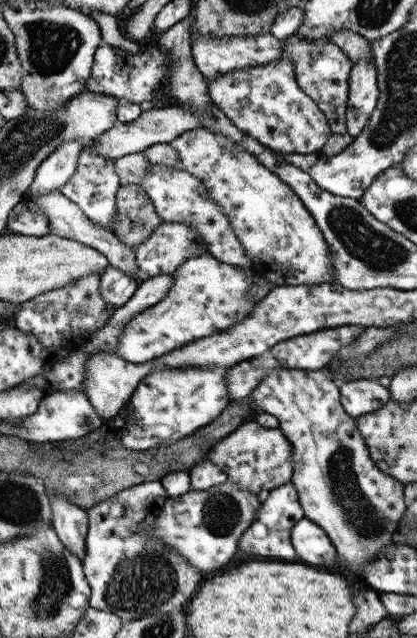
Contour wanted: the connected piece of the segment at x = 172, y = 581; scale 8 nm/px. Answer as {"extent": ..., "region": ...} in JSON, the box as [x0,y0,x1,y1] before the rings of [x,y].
{"extent":[82,481,201,622],"region":[[[152,481],[123,489],[101,504],[87,509],[89,523],[86,534],[86,555],[82,559],[82,567],[91,589],[88,600],[91,608],[113,613],[124,622],[185,610],[187,600],[193,596],[193,590],[197,590],[199,586],[201,571],[188,564],[172,548],[166,548],[160,538],[152,536],[152,526],[168,498],[161,482]]]}

